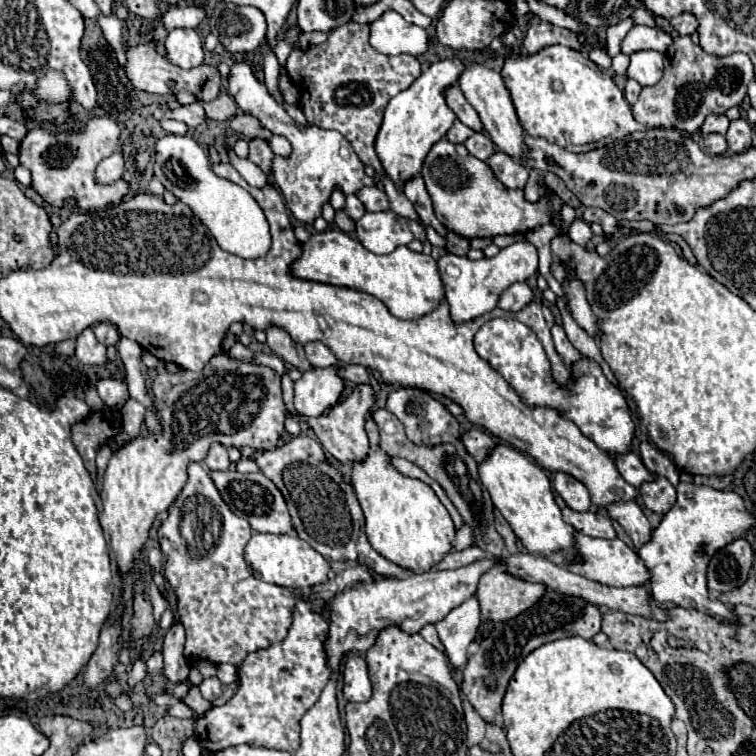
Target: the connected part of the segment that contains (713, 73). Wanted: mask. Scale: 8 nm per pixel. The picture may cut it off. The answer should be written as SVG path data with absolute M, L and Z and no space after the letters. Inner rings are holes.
M677 37L665 53L665 71L657 85L643 87L633 117L647 127L673 127L683 133L695 133L711 113L725 113L741 105L749 83L755 79L753 63L745 53L715 57L705 53L689 37Z

